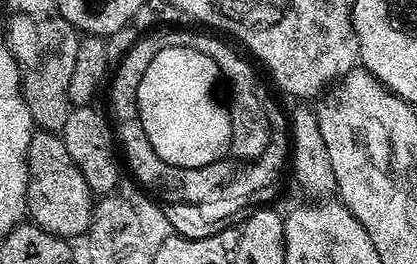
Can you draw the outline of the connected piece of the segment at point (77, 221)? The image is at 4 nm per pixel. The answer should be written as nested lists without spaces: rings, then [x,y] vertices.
[[[35,130],[28,145],[26,164],[26,210],[29,222],[67,241],[73,240],[73,235],[85,236],[90,230],[96,199],[88,181],[84,181],[84,173],[80,173],[72,157],[68,157],[68,149],[64,149],[61,138],[53,131]]]

